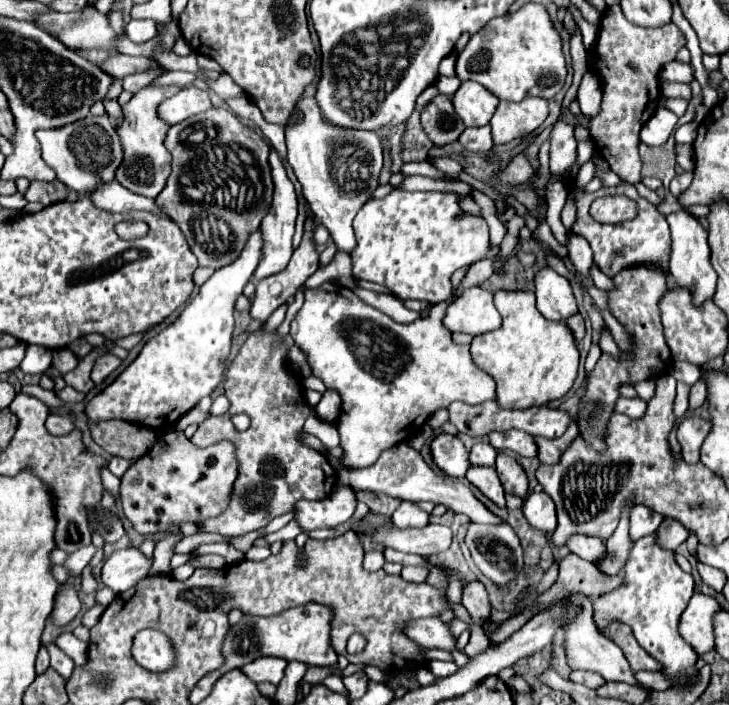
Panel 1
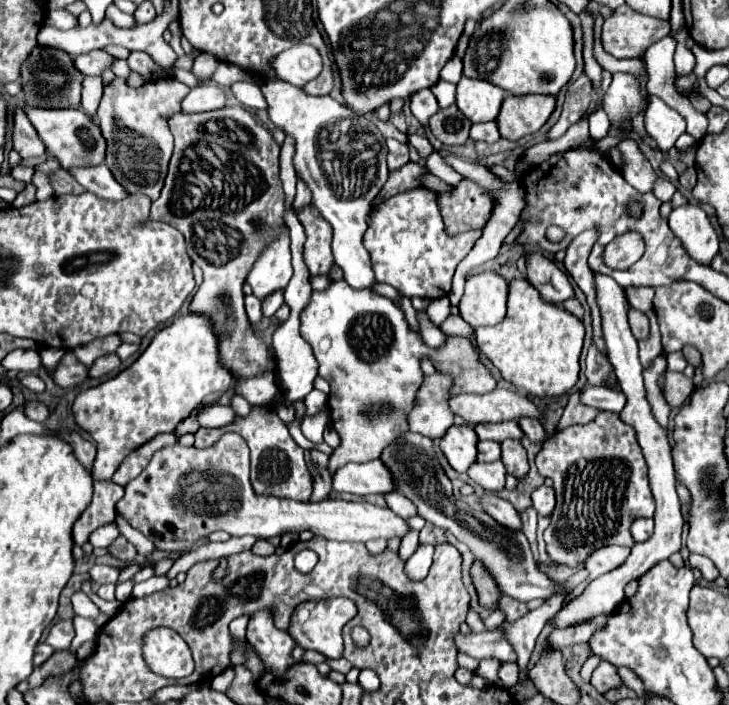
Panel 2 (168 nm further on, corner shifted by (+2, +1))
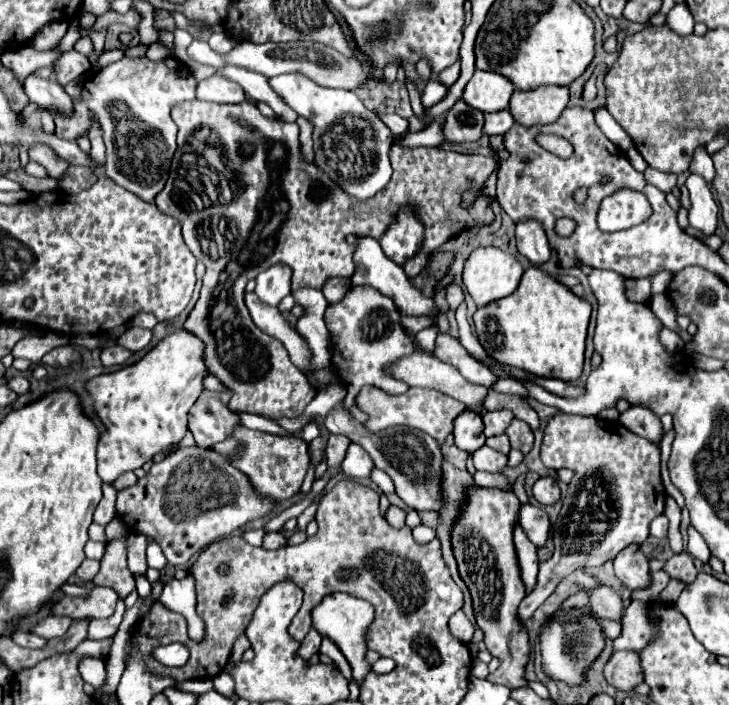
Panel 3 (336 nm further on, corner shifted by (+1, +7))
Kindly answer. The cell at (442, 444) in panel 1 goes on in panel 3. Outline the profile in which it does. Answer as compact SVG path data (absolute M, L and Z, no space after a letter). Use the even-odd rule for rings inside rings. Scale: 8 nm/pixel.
M466 409L454 419L454 443L466 453L474 453L484 445L484 425L476 411Z

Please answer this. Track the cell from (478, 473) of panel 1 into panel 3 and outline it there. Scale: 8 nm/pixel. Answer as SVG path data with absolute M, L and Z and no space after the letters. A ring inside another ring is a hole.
M480 447L478 451L472 453L474 459L474 467L478 471L488 471L488 473L500 473L506 467L506 455L498 453L490 447Z

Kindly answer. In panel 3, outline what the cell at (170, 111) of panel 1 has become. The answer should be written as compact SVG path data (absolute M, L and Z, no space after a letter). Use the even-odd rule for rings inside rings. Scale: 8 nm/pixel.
M214 73L212 77L198 83L196 99L214 103L240 103L246 99L246 95L240 89L240 85L228 81L228 77L222 77L220 73Z

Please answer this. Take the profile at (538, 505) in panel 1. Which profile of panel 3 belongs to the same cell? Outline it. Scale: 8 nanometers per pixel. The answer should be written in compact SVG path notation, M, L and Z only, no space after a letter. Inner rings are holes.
M540 477L534 483L534 497L542 505L554 505L560 499L560 489L554 477Z

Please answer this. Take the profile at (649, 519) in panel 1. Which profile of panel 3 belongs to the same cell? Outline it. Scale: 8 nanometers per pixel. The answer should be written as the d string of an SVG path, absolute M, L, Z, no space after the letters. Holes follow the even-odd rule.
M666 515L654 517L652 523L650 523L650 535L654 535L656 539L666 539L666 531L668 531L668 519L666 519Z

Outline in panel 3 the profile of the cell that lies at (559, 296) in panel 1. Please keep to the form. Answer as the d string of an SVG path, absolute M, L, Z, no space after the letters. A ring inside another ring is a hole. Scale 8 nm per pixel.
M524 219L516 225L518 253L524 255L532 265L542 265L550 259L550 245L540 223Z

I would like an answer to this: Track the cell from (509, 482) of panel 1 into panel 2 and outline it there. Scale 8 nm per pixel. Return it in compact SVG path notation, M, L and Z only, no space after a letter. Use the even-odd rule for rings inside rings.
M505 439L501 443L501 447L503 447L501 461L503 461L507 473L515 475L517 479L525 477L529 471L529 463L527 463L527 451L521 445L521 441L519 439Z

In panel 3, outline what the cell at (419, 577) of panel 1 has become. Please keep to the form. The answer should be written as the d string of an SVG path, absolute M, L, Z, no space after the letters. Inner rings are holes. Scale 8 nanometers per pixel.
M426 525L414 527L414 529L412 529L412 535L414 535L414 541L416 541L416 543L426 543L426 541L432 541L432 539L436 537L436 533L434 533L430 527L426 527Z

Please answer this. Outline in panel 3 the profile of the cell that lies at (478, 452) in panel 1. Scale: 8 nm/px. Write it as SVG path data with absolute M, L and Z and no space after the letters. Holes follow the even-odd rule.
M496 435L496 437L488 437L486 439L486 445L500 451L500 453L508 453L510 451L510 443L508 443L508 437L506 435Z

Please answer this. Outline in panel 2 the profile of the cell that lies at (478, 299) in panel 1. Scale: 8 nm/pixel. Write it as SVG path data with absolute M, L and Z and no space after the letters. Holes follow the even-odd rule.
M493 271L471 275L465 283L465 295L459 303L461 317L473 327L497 325L505 317L509 281Z

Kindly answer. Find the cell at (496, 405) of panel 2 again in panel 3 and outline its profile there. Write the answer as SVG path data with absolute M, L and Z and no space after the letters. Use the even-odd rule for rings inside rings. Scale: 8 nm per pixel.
M412 353L402 357L390 367L390 375L408 383L410 387L438 389L456 401L464 403L468 409L478 409L488 395L488 387L468 383L458 369L438 361L428 353Z

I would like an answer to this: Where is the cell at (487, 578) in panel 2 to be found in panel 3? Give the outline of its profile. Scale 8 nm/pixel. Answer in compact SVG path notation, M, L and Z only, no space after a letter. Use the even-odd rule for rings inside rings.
M474 485L466 509L452 531L454 555L458 561L460 577L466 581L472 593L476 623L484 631L484 643L488 651L500 659L500 667L486 679L492 683L506 685L508 689L526 685L524 667L530 657L526 629L516 619L518 603L524 599L524 583L520 579L520 567L512 541L512 529L518 507L520 501L512 491L484 489Z

